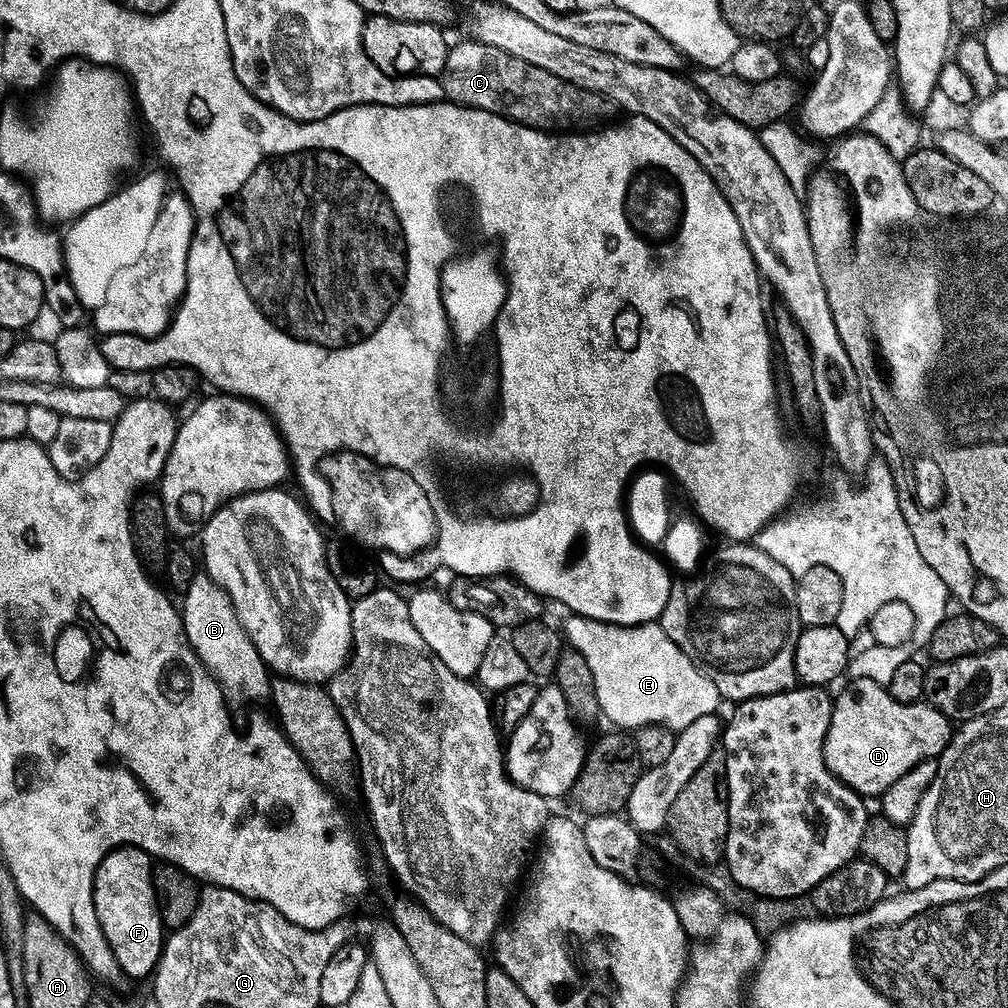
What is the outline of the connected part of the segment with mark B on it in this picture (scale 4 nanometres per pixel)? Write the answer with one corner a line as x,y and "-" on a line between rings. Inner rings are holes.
198,574
188,591
183,593
182,600
184,633
196,656
208,667
208,673
220,683
221,688
233,701
267,701
272,694
273,677
262,662
258,650
250,642
242,622
238,622
236,611
224,589
207,574

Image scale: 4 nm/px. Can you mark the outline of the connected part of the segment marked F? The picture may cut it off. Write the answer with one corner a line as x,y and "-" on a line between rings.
118,848
111,852
96,872
96,889
94,890
94,906
98,914
98,922
110,950
114,950
114,958
118,958
118,966
124,971
125,977
131,980
144,980
153,975
164,957
166,929
156,901
156,877
154,860
140,848

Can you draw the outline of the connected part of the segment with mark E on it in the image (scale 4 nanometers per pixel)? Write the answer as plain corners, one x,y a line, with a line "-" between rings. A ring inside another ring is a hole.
575,614
567,618
569,620
562,627
563,635
571,651
586,658
590,674
594,674
603,719
617,724
617,729
639,730
656,724
679,734
698,718
721,711
722,697
718,686
700,673
698,666
694,666
674,642
670,642
659,623
623,628

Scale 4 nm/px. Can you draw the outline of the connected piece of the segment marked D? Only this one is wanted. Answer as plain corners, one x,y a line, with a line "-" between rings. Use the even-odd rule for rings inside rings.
852,680
849,688
835,697
830,718
830,730
826,734
824,757
826,766
847,786
865,798
883,797
899,779
909,774
920,763
939,761
954,735
954,724
927,702
903,705
896,702
885,685
868,680

